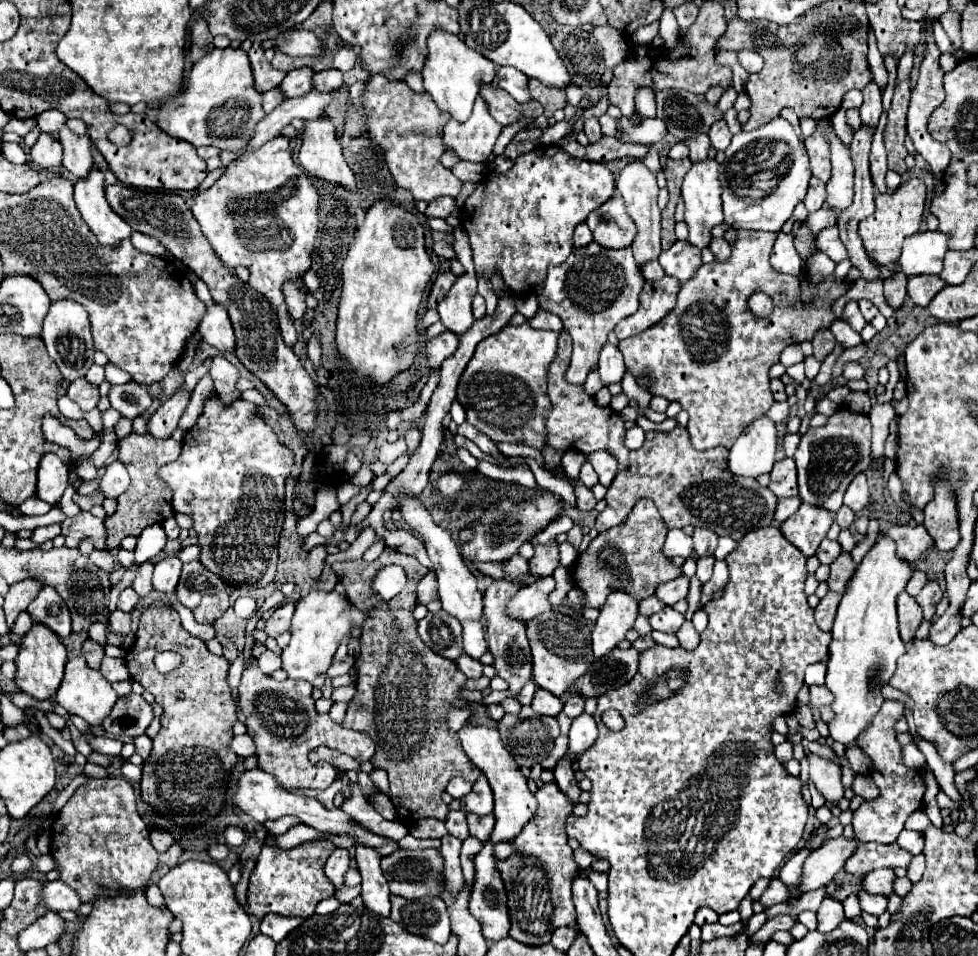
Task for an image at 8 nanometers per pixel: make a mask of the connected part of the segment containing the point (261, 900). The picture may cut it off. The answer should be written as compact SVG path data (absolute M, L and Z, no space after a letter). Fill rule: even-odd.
M330 839L312 840L292 850L278 850L272 844L262 846L258 864L248 884L248 906L252 914L262 920L266 914L310 918L320 900L334 896L336 888L324 874L324 864L336 846Z

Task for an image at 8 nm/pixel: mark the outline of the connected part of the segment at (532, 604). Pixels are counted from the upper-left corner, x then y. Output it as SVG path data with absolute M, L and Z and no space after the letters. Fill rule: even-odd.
M552 576L538 580L534 586L526 586L520 588L518 594L514 594L514 598L508 602L508 610L506 614L514 620L522 620L528 622L530 618L536 618L538 614L550 610L550 602L548 602L548 594L556 588L556 582Z

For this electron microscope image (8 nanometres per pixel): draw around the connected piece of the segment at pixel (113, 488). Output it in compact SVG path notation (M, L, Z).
M120 460L108 464L106 474L100 480L100 492L104 492L104 496L108 498L118 498L122 492L126 492L126 486L128 486L126 466Z

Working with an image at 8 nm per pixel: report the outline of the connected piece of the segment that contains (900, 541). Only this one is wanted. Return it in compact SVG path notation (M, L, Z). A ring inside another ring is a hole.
M890 526L888 530L878 534L880 538L890 538L896 542L896 554L898 558L902 558L904 562L912 564L924 550L928 550L932 546L930 542L930 534L926 532L926 528L920 526Z

